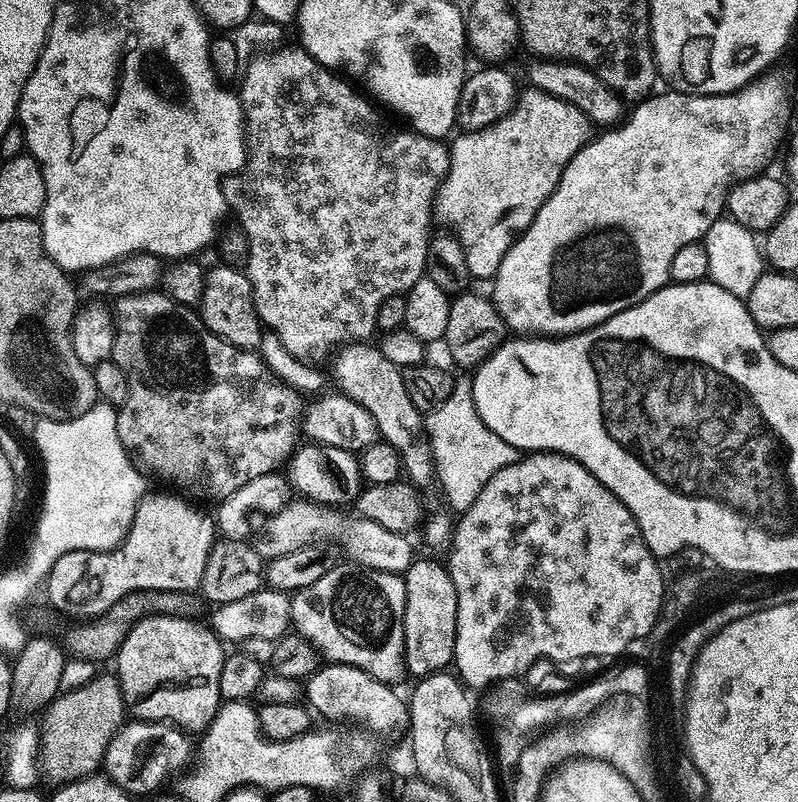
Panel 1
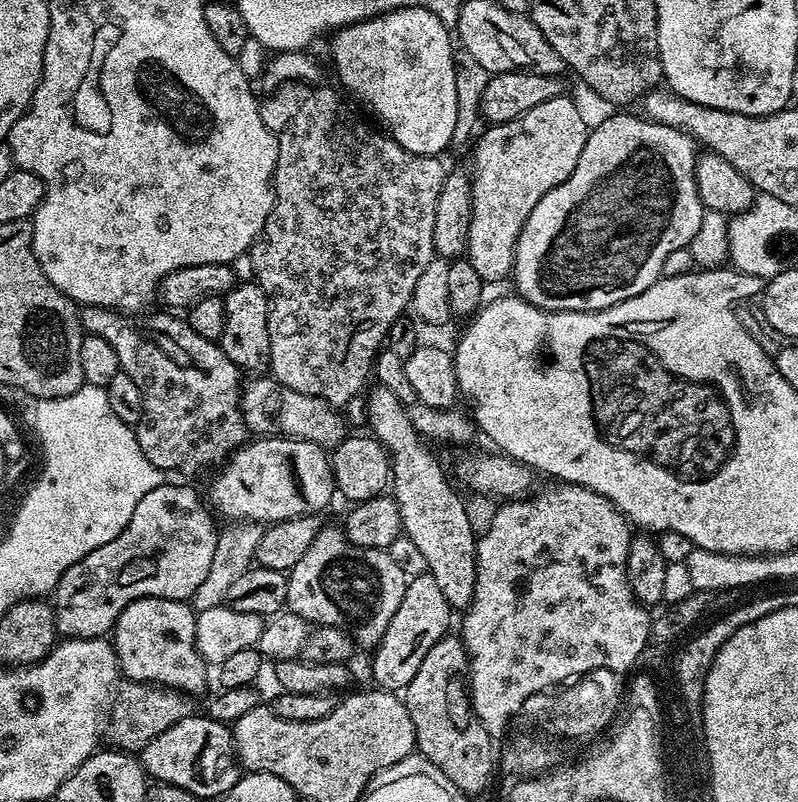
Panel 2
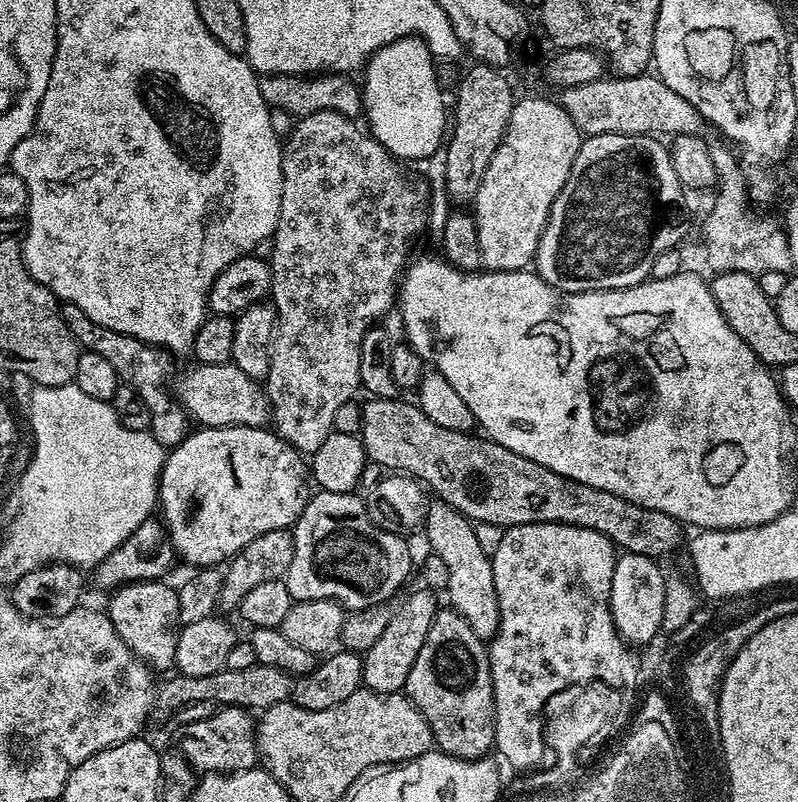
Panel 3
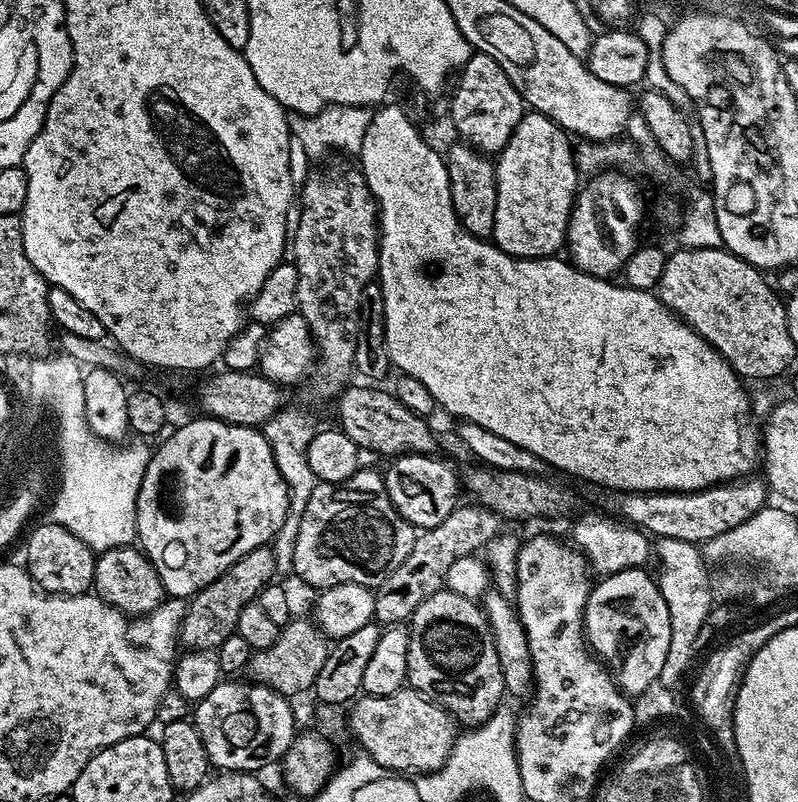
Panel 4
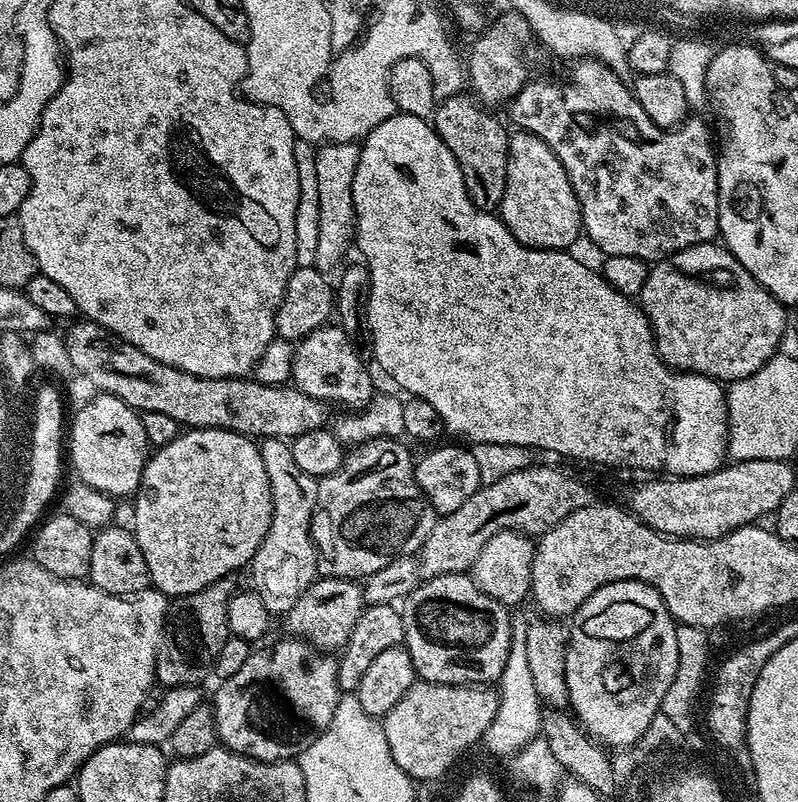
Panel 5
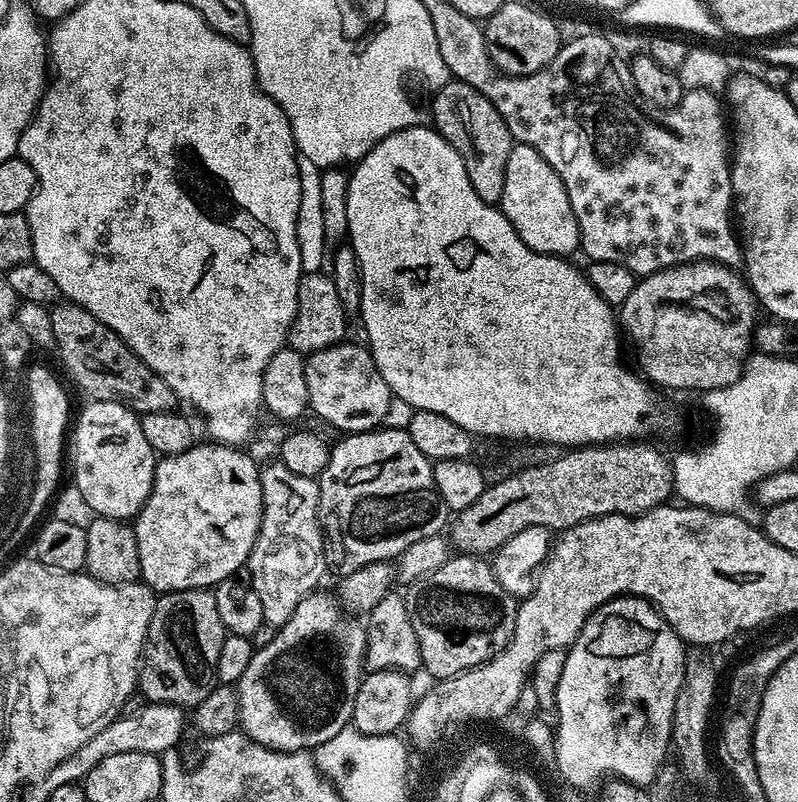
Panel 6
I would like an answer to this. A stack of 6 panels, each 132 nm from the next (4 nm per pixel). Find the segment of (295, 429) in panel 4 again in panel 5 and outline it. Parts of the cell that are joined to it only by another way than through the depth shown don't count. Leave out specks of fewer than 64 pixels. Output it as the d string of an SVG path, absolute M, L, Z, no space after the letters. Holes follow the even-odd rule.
M261 439L258 447L262 454L262 466L266 466L266 478L270 482L272 521L251 558L250 569L257 584L254 591L262 598L268 613L287 614L318 576L318 553L312 540L312 515L318 498L318 480L294 462L289 441Z

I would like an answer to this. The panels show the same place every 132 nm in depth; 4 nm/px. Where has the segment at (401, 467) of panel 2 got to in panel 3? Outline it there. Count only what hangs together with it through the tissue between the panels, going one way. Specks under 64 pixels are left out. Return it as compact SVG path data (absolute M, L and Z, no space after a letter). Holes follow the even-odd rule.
M432 502L428 505L428 517L424 519L423 535L428 535L431 551L442 562L446 562L448 586L446 595L451 611L456 612L466 622L470 622L470 630L478 634L485 642L491 641L500 625L498 610L498 594L494 590L494 570L491 555L480 545L480 536L475 532L473 521L467 520L458 510L454 510L443 502Z

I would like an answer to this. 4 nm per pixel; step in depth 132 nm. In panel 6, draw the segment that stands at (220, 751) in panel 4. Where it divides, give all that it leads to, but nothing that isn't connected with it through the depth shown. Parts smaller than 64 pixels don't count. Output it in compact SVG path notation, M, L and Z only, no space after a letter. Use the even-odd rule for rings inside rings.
M317 590L311 592L298 610L275 633L269 644L253 651L250 666L242 674L239 727L245 736L267 748L279 752L303 752L315 750L322 742L330 742L338 730L352 722L354 702L358 698L358 686L366 675L364 655L368 649L368 630L363 619L355 620L353 613L344 606L339 595Z

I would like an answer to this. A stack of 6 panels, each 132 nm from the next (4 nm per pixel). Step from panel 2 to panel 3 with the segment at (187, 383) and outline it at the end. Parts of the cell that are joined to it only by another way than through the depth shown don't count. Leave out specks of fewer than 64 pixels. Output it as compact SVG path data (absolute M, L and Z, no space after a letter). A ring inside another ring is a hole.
M61 303L60 317L66 322L70 334L81 349L102 354L102 358L106 358L106 362L110 362L110 366L114 366L121 381L132 384L134 390L138 390L138 394L142 394L142 402L146 402L146 406L150 406L152 415L150 431L157 442L164 445L165 449L171 450L188 437L190 417L175 395L169 389L168 392L164 389L168 384L168 375L172 372L173 353L142 342L133 336L127 336L101 324L96 324L94 318L90 318L90 314L85 314L79 306L73 304Z

